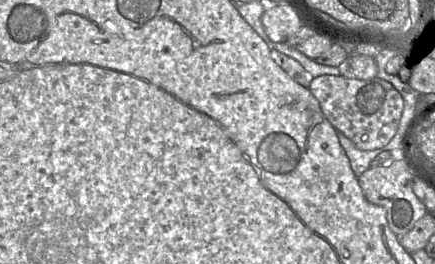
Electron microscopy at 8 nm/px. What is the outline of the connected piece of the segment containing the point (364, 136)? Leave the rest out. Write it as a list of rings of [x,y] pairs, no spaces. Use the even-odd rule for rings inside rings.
[[[320,75],[309,85],[312,94],[320,103],[321,109],[337,132],[342,132],[360,150],[374,150],[389,143],[395,135],[404,108],[404,99],[394,85],[381,78],[357,79],[342,75]]]

